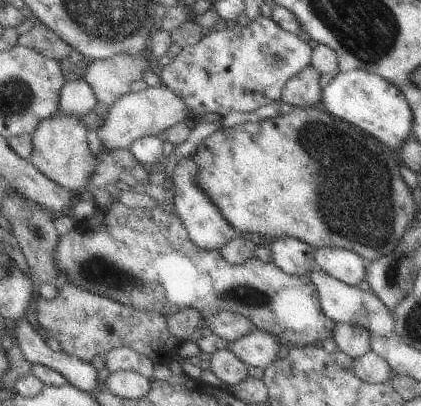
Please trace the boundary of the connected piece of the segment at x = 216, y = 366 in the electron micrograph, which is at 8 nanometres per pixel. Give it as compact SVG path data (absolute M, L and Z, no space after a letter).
M228 347L214 352L205 362L205 366L213 371L226 386L232 387L244 381L247 377L248 364L241 360Z

